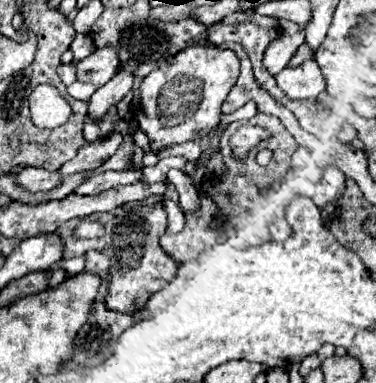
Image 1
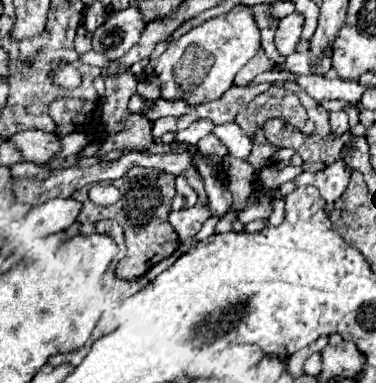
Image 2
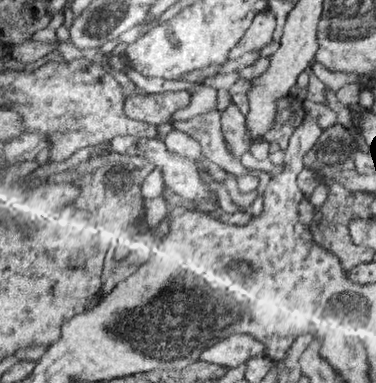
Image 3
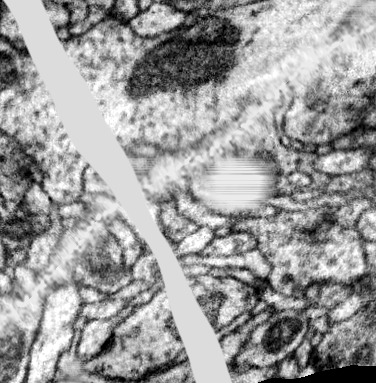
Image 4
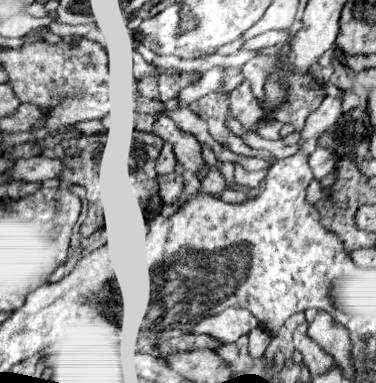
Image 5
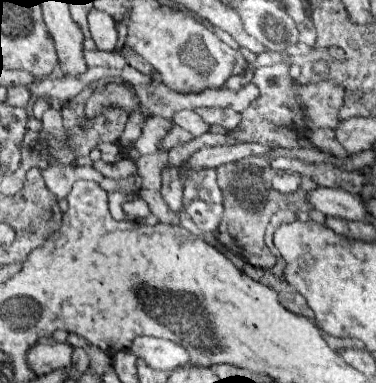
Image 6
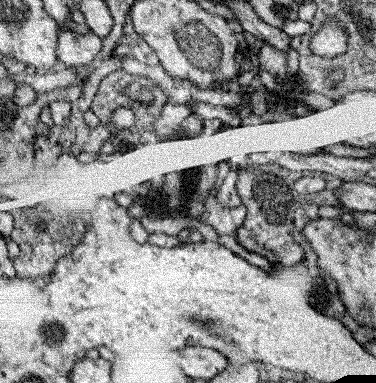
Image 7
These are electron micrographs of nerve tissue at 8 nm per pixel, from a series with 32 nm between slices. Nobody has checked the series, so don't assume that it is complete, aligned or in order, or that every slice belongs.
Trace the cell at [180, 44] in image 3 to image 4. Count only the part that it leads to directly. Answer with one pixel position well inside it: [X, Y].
[152, 335]

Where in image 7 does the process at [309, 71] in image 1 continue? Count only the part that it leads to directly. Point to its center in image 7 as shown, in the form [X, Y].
[73, 50]

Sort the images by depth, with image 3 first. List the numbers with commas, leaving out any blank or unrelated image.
3, 5, 4, 6, 2, 7, 1

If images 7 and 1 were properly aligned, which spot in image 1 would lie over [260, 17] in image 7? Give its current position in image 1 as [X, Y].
[114, 75]

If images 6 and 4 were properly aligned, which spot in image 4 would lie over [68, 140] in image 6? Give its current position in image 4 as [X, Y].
[51, 241]

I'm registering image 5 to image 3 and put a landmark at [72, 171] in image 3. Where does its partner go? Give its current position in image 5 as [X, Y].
[64, 146]

